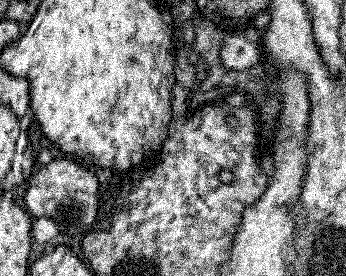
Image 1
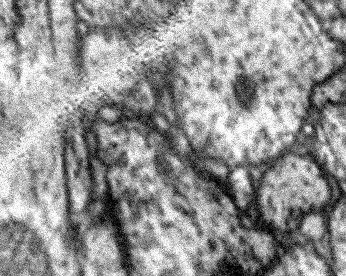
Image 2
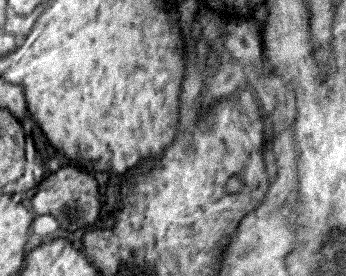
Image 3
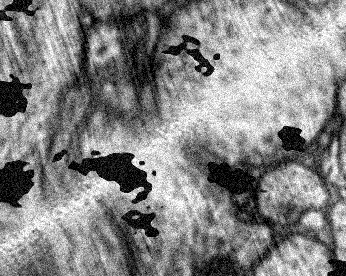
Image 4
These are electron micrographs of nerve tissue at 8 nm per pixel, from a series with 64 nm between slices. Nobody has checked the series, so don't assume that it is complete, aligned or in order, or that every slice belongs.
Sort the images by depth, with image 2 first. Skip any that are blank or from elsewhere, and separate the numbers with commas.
2, 4, 3, 1

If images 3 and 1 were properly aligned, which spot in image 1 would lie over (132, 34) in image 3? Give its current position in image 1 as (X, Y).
(126, 25)

